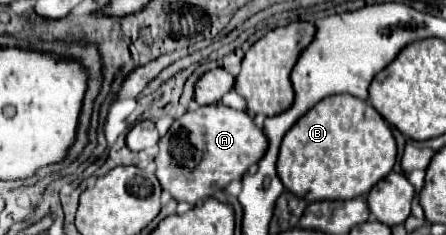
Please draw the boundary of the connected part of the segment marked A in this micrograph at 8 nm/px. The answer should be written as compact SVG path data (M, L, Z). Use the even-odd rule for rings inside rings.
M224 103L198 107L176 121L172 131L160 139L160 153L156 161L156 177L176 201L196 205L210 197L216 189L224 189L232 179L240 179L254 163L258 163L268 149L268 139L254 119L226 107Z

